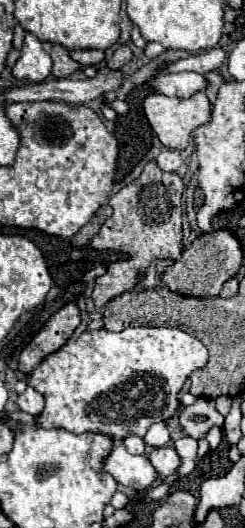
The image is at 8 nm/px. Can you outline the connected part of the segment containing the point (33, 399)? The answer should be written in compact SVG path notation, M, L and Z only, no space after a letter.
M27 387L19 399L17 399L17 407L19 411L23 413L29 413L29 415L39 415L43 411L43 405L45 405L45 399L41 393L37 393L33 387Z

